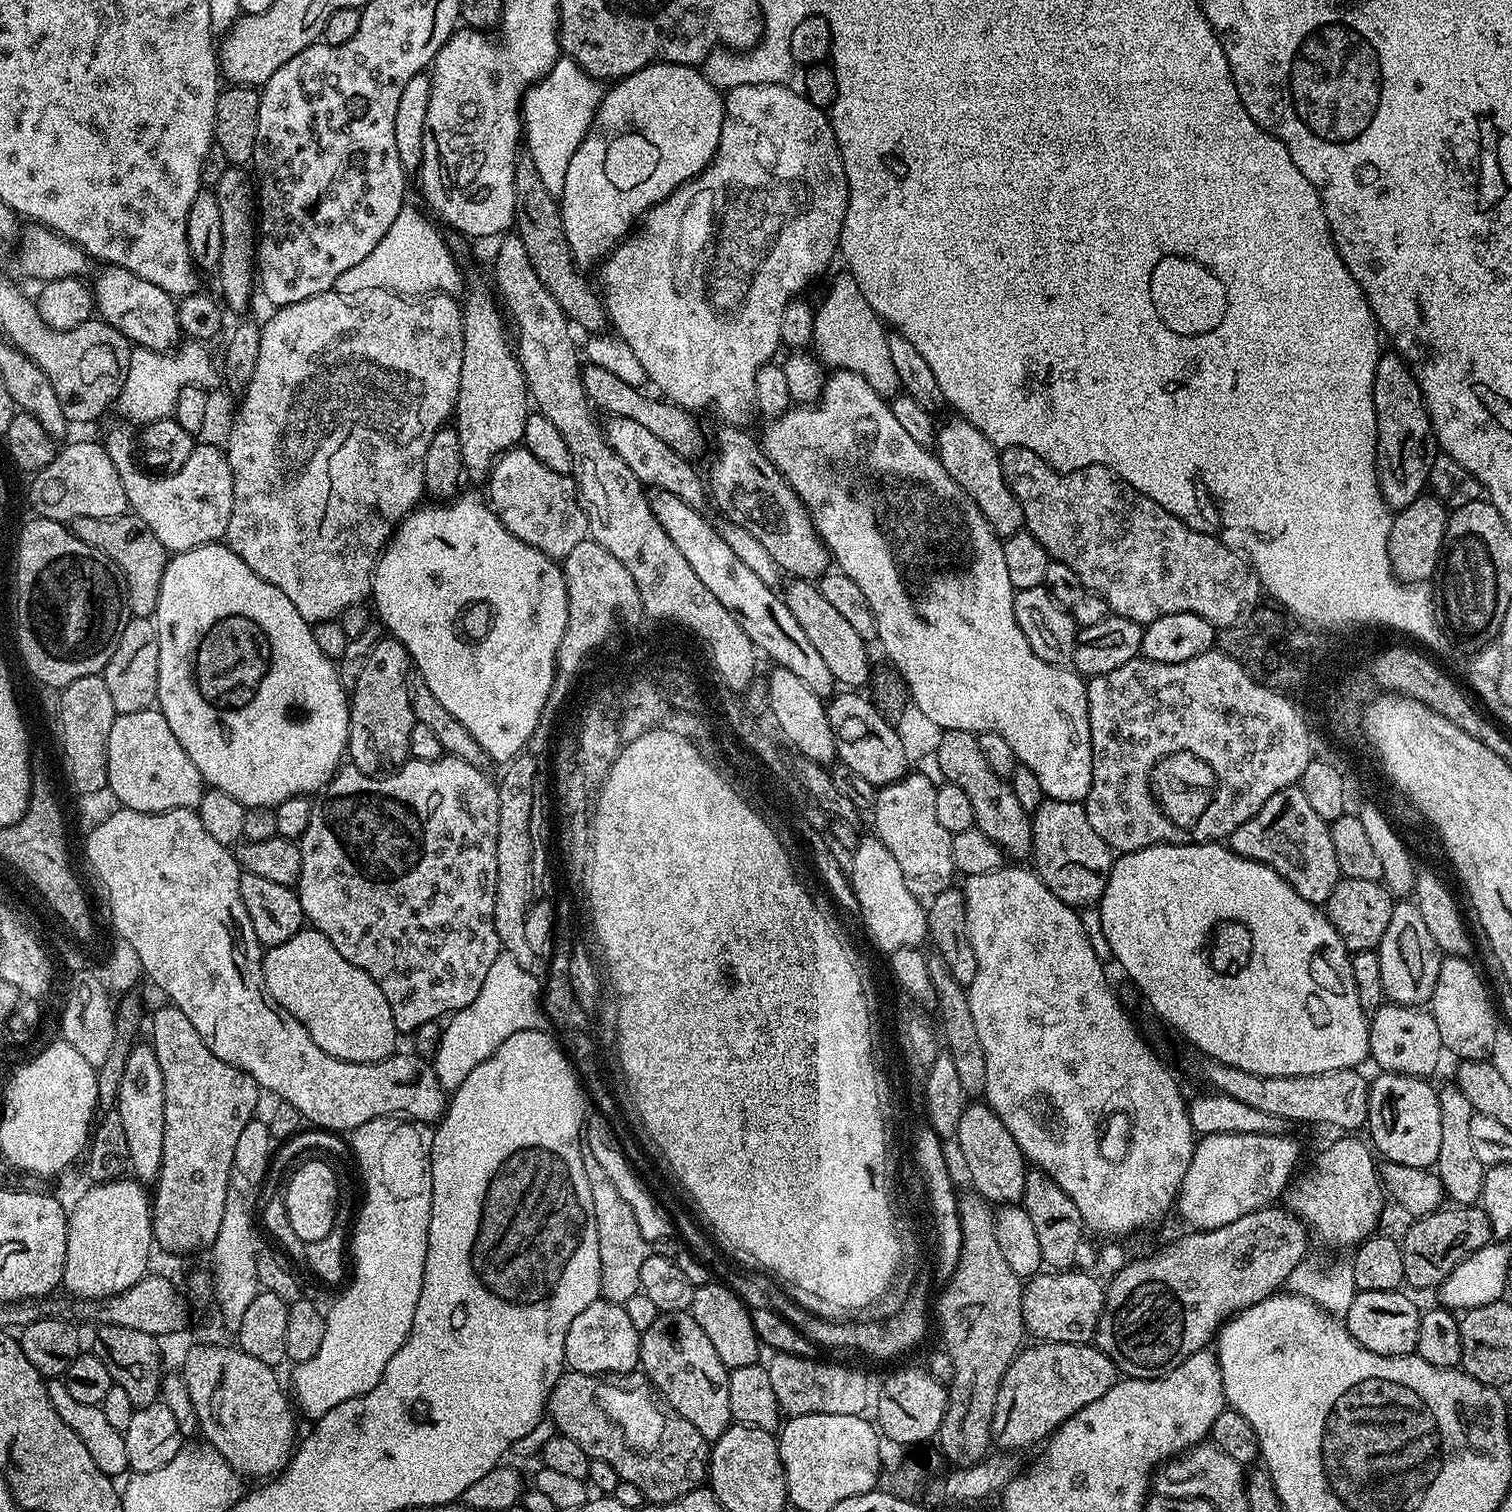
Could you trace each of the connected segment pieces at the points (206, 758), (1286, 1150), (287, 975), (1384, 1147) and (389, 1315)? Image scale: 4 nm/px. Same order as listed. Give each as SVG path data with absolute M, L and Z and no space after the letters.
M217 542L203 544L189 552L177 552L169 559L166 570L162 574L162 586L158 590L158 606L154 617L156 633L158 634L158 694L156 704L170 722L170 730L174 730L174 738L186 754L190 754L190 762L198 766L198 774L202 774L208 788L226 790L230 798L238 798L245 809L270 808L275 809L277 804L286 802L295 796L316 794L331 780L337 768L341 767L348 747L348 710L350 707L349 693L340 684L340 673L337 665L329 660L318 645L314 643L312 625L278 586L266 582L234 550L228 548L227 543Z
M1210 1134L1196 1140L1186 1178L1178 1197L1180 1216L1192 1230L1205 1232L1230 1222L1242 1214L1267 1208L1281 1199L1300 1160L1300 1144L1289 1134Z
M305 926L298 934L294 934L294 938L267 949L263 953L262 963L266 991L276 999L278 1006L286 1009L306 1029L310 1038L314 1038L314 1042L322 1046L322 1050L326 1050L326 1054L346 1062L373 1064L397 1051L398 1033L394 1026L394 1014L390 1014L390 1002L386 1002L386 994L378 990L370 974L346 962L346 958L342 958L342 954L334 950L330 938L326 938L315 928Z
M1380 1072L1377 1077L1368 1086L1366 1133L1371 1147L1389 1164L1431 1169L1442 1146L1439 1091L1419 1076Z
M379 1116L366 1121L362 1126L353 1128L350 1133L350 1152L353 1157L356 1155L356 1160L360 1163L360 1172L364 1175L364 1205L360 1208L360 1221L356 1224L356 1232L354 1228L354 1239L350 1244L351 1259L352 1256L356 1259L356 1277L353 1278L352 1285L333 1302L332 1309L327 1309L324 1322L326 1334L322 1334L322 1346L318 1346L318 1354L314 1354L314 1358L293 1367L293 1389L291 1388L291 1391L294 1393L295 1403L298 1408L298 1403L300 1403L300 1408L309 1416L309 1421L321 1420L330 1410L334 1410L334 1406L342 1406L342 1402L346 1402L350 1398L358 1398L362 1394L374 1390L374 1386L378 1386L378 1382L386 1370L386 1362L390 1362L390 1358L394 1358L394 1354L398 1354L398 1350L410 1335L410 1326L414 1322L414 1310L418 1307L418 1294L422 1294L422 1274L426 1266L428 1227L432 1217L430 1214L432 1205L432 1134L433 1129L420 1120L409 1120L398 1116Z

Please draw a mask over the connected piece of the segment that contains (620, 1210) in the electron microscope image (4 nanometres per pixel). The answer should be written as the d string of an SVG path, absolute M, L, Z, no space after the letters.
M590 1151L584 1153L586 1178L590 1178L590 1198L594 1198L594 1222L598 1226L598 1246L600 1247L600 1295L605 1300L615 1304L625 1304L635 1292L640 1291L640 1275L642 1262L650 1255L650 1244L642 1238L638 1223L634 1220L634 1211L626 1204L625 1199L618 1194L606 1176L600 1163Z

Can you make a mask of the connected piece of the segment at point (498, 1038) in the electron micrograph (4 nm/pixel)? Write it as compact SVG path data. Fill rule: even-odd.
M500 951L486 973L482 990L478 990L478 998L474 998L470 1006L451 1013L443 1025L441 1040L434 1055L434 1067L436 1080L445 1093L451 1094L460 1088L466 1074L470 1074L474 1066L486 1062L486 1058L490 1058L490 1054L494 1054L494 1050L498 1050L498 1046L510 1038L510 1034L518 1034L522 1030L549 1031L548 1016L541 1004L541 991L541 981L526 974L526 970L518 966L518 958Z

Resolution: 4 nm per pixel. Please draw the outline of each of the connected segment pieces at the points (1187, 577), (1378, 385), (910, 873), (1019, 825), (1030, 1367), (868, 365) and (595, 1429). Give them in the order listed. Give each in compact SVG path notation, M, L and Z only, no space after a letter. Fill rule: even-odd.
M1010 446L1003 449L1000 454L1000 465L1002 466L1002 474L1014 494L1014 498L1018 498L1018 502L1022 506L1026 531L1034 538L1038 538L1038 542L1042 542L1042 546L1055 563L1070 566L1070 570L1074 570L1074 574L1078 574L1078 578L1082 578L1082 582L1086 587L1094 590L1094 594L1101 596L1106 602L1111 615L1121 616L1134 624L1143 626L1162 618L1166 614L1189 612L1206 618L1218 630L1223 630L1233 627L1245 613L1257 607L1256 599L1262 596L1260 580L1241 553L1225 546L1218 536L1207 536L1206 533L1199 532L1197 528L1191 528L1190 525L1183 524L1174 514L1170 514L1162 506L1158 506L1150 498L1146 498L1146 494L1134 490L1134 486L1130 486L1130 482L1122 479L1117 472L1112 472L1101 464L1086 466L1077 472L1058 472L1050 467L1038 454L1034 454L1034 450L1026 450L1022 446Z
M1388 350L1383 353L1374 370L1374 414L1376 415L1376 474L1378 486L1389 509L1399 510L1410 506L1428 488L1430 466L1438 454L1436 434L1432 430L1432 419L1420 393L1418 382L1411 368L1400 353Z
M913 771L896 784L885 784L876 793L876 828L874 834L894 854L906 878L906 890L921 902L931 901L942 890L953 887L952 876L957 875L954 858L950 854L952 833L938 822L938 809L934 806L937 787L922 773Z
M966 730L945 731L940 745L934 748L938 763L942 766L942 774L947 783L958 786L970 798L970 806L974 806L975 828L990 842L997 844L1005 857L1016 862L1024 862L1032 854L1032 816L1022 810L1018 797L1014 794L1011 783L1005 777L994 774L982 754L979 735Z
M1040 1342L1035 1346L1017 1352L998 1386L998 1402L992 1415L992 1438L997 1449L1032 1448L1039 1440L1047 1441L1082 1406L1098 1402L1118 1379L1114 1362L1095 1343Z
M842 272L832 282L826 298L818 304L815 314L812 348L832 370L854 372L866 378L880 396L891 398L899 393L900 379L890 359L888 332L879 313L863 297L858 282L849 272Z
M565 1371L552 1388L546 1409L547 1419L557 1433L582 1446L588 1457L596 1457L614 1466L621 1480L634 1482L642 1490L645 1501L653 1504L669 1504L680 1496L693 1492L705 1483L708 1475L710 1444L676 1412L669 1410L658 1399L657 1393L647 1383L623 1384L623 1379L607 1376L591 1376L581 1372Z

